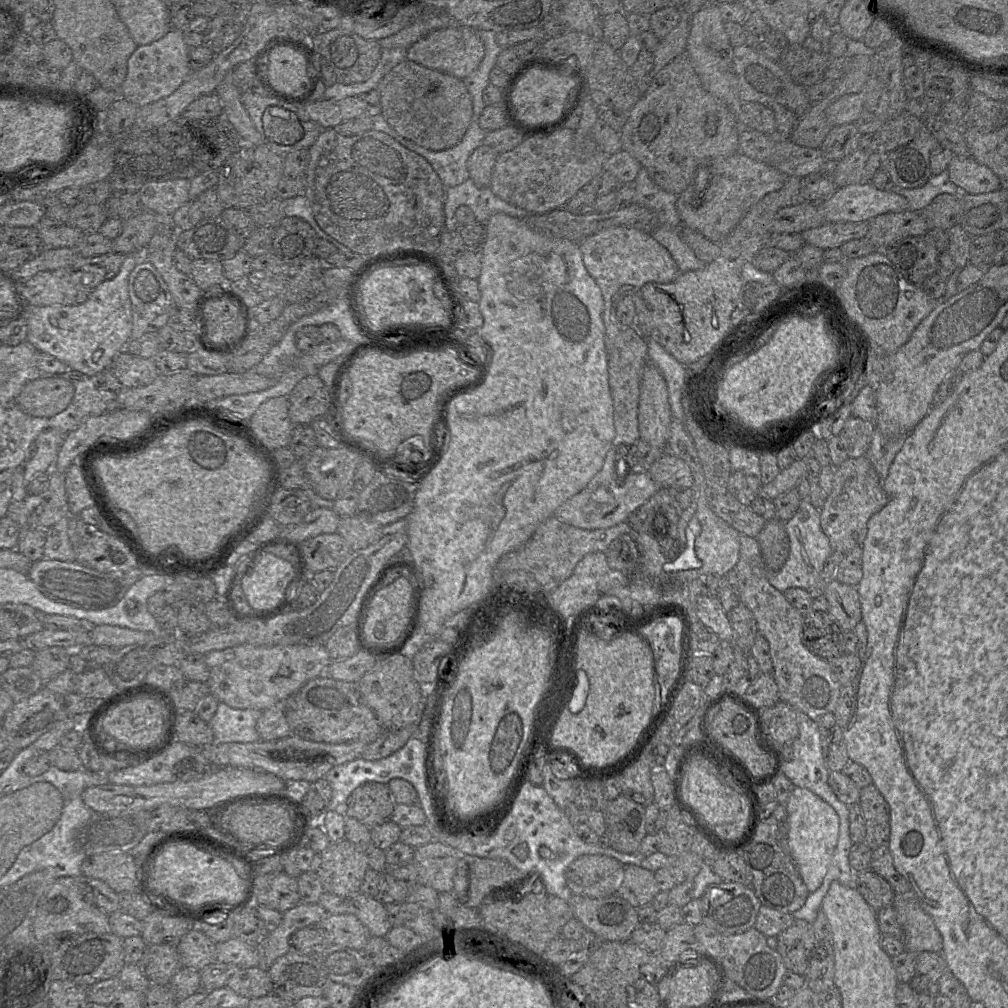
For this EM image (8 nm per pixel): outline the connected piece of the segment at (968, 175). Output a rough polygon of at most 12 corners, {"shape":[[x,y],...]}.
{"shape":[[953,155],[947,171],[962,194],[1001,188],[973,157]]}

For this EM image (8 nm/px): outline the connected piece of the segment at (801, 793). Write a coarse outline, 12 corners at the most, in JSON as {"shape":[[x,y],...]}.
{"shape":[[804,787],[785,803],[788,846],[809,893],[839,837],[834,808]]}

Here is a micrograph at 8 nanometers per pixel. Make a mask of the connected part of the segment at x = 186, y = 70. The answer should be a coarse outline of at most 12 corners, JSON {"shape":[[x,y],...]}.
{"shape":[[185,32],[139,45],[119,95],[141,108],[191,74]]}

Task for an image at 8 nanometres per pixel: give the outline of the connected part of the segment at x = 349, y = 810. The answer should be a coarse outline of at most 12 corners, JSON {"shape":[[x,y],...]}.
{"shape":[[367,782],[342,812],[371,829],[391,821],[387,784]]}

